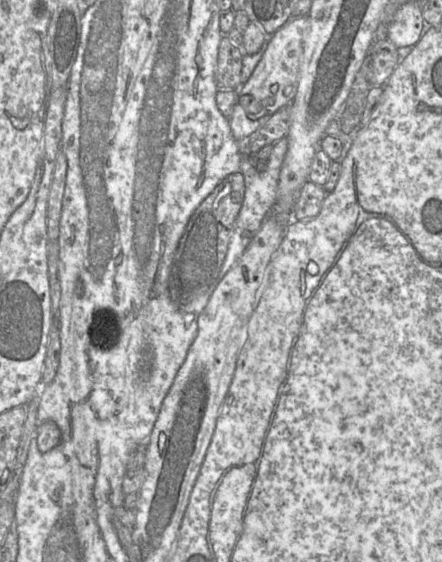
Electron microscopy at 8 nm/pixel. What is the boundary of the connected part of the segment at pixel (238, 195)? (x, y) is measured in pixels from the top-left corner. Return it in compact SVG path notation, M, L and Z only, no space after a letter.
M241 172L228 175L190 215L172 256L168 274L171 301L184 306L204 294L219 275L226 256L230 233L244 199Z

